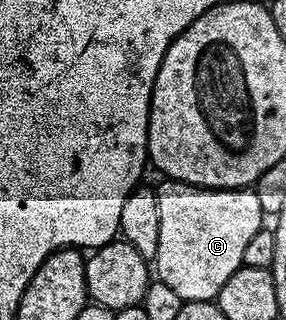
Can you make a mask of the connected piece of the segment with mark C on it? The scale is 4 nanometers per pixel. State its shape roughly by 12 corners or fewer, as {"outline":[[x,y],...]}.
{"outline":[[164,180],[155,277],[210,302],[265,225],[255,189]]}

